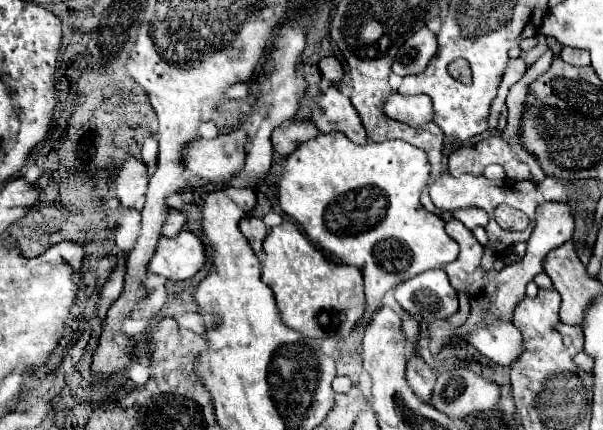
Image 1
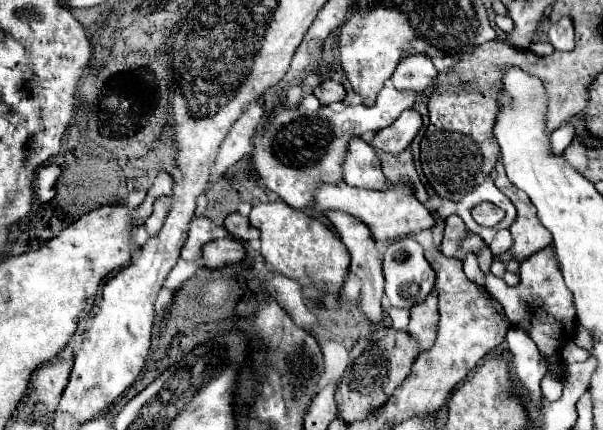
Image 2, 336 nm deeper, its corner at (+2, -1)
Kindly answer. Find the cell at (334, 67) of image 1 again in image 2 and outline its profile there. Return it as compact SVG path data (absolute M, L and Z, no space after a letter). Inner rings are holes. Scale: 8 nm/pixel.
M325 79L321 85L317 85L317 87L313 89L313 93L315 93L315 97L319 99L321 105L331 105L331 103L335 103L335 101L343 101L343 99L345 99L345 89L343 89L343 85L335 83L333 79Z

